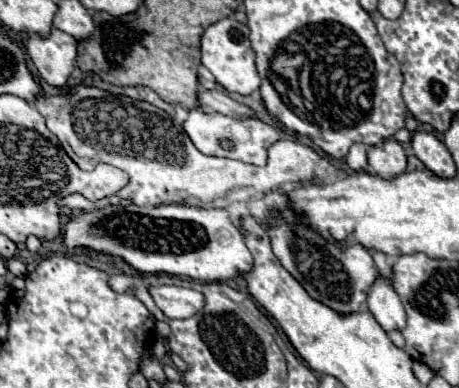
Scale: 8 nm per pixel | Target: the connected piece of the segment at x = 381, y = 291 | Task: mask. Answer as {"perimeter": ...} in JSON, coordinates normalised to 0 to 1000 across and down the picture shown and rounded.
{"perimeter":[[[824,716],[815,727],[810,747],[802,753],[802,799],[841,856],[880,851],[885,840],[885,804],[863,747],[854,747],[850,716]]]}

